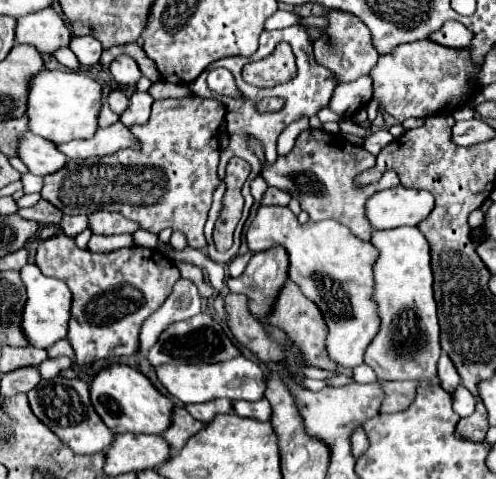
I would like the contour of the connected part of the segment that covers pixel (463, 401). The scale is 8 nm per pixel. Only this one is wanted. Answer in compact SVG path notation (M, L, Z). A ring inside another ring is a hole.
M458 387L456 393L452 395L452 407L454 407L454 411L460 417L472 415L474 413L474 405L476 405L476 399L474 399L474 395L466 387Z

